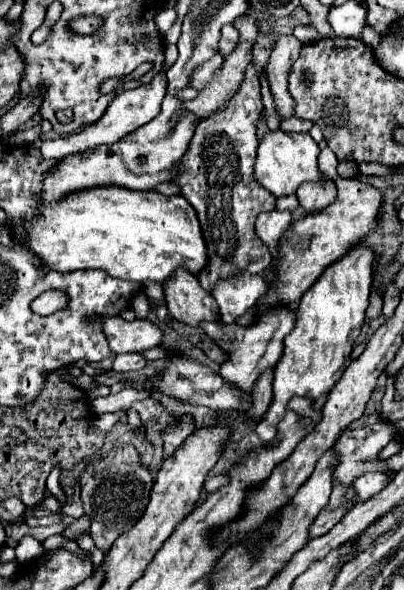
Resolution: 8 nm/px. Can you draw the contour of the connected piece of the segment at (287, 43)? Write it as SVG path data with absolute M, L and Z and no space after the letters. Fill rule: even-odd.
M277 35L271 51L271 59L267 63L267 77L271 83L271 93L281 117L295 115L293 99L289 99L287 91L287 75L291 71L293 61L301 51L301 41L293 35Z

